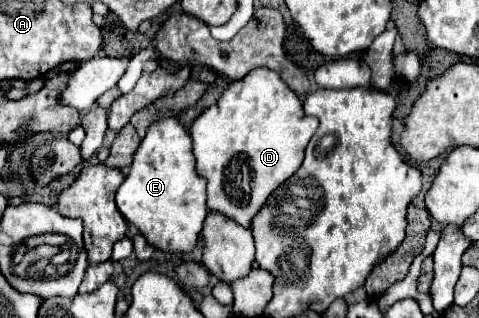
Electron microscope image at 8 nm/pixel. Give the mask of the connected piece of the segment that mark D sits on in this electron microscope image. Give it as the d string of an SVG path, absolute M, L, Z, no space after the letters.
M255 69L249 77L233 81L221 99L205 109L189 129L195 169L207 181L209 211L223 213L251 229L267 197L299 169L317 125L317 117L303 113L299 97L287 89L275 71Z

